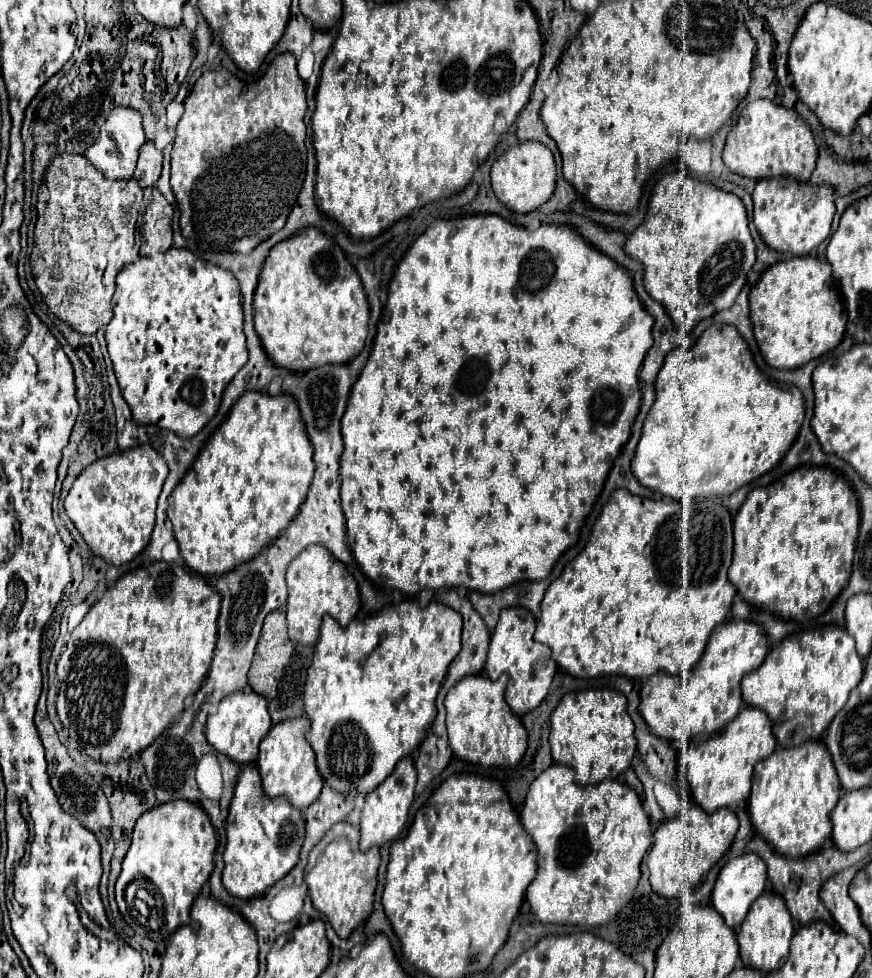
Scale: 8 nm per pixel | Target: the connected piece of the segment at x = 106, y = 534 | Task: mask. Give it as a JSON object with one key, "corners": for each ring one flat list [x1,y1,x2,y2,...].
{"corners":[[148,445,104,457,82,471,72,485,64,507,92,553,106,559,110,565,122,565,144,551,152,535,156,501,166,475,168,465,162,455]]}

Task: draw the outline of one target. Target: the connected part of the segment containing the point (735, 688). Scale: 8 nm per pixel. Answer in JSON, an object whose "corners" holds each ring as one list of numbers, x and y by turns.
{"corners":[[732,619,712,631,704,657,686,677,672,677,660,673,650,677,640,691,640,713,650,731,667,741,689,741,700,733,720,731,730,723,742,705,740,681,746,673,764,663,768,653,768,639,760,625,752,621]]}

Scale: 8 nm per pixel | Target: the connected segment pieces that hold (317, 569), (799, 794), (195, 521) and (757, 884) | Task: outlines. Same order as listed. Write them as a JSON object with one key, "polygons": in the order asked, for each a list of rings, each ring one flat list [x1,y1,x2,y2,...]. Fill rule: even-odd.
{"polygons":[[[320,545,308,547,288,565,286,583,288,583,288,605,286,605,288,635,294,643,316,645,324,615,330,615,342,625,348,625,360,609,360,593,354,577,348,573,344,563,334,559]],[[806,741,800,747,778,747,768,759,756,765,748,813,754,829,784,857,804,857,816,851,832,833,830,811,840,799,840,783,828,749,820,741]],[[256,391,242,395,232,407,230,417,202,447,192,469,168,497,168,519,174,527,184,563,204,575,222,575,246,563,264,545,276,539,296,517,306,499,316,469,312,451,300,409,292,395,270,397]],[[748,853,748,855,742,855,742,857,730,859,722,867,722,871,716,879,716,885,714,885,714,891,712,891,712,905,722,915,722,919,728,923,728,927,738,931,738,927,742,925,750,905,762,895,764,887,766,887,766,865,758,855]]]}

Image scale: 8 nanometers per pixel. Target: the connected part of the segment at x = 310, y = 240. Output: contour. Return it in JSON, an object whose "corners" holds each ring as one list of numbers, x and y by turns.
{"corners":[[308,227,270,249,254,293,254,327,272,363,294,373,304,373,328,363,348,363,364,347,368,317,368,301,356,269,348,263,344,251,324,233]]}

